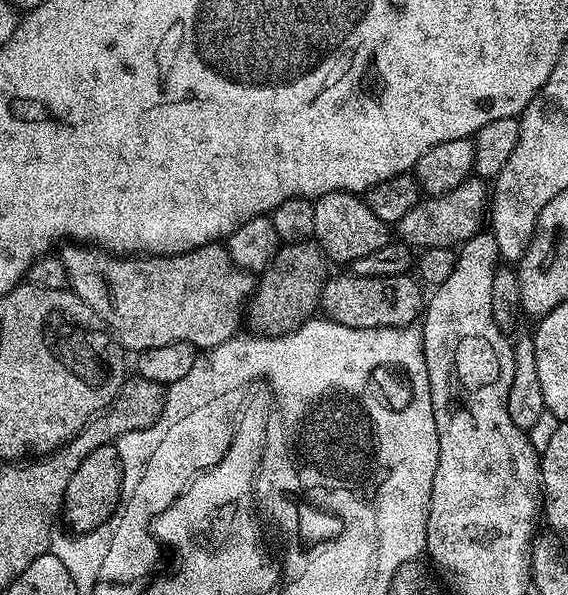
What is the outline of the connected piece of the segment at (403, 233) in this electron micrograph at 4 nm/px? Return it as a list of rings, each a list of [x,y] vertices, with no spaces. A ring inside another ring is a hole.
[[[469,179],[454,191],[437,197],[425,196],[402,219],[396,222],[394,233],[403,244],[423,251],[434,247],[459,247],[485,228],[490,213],[490,189],[483,180]]]

